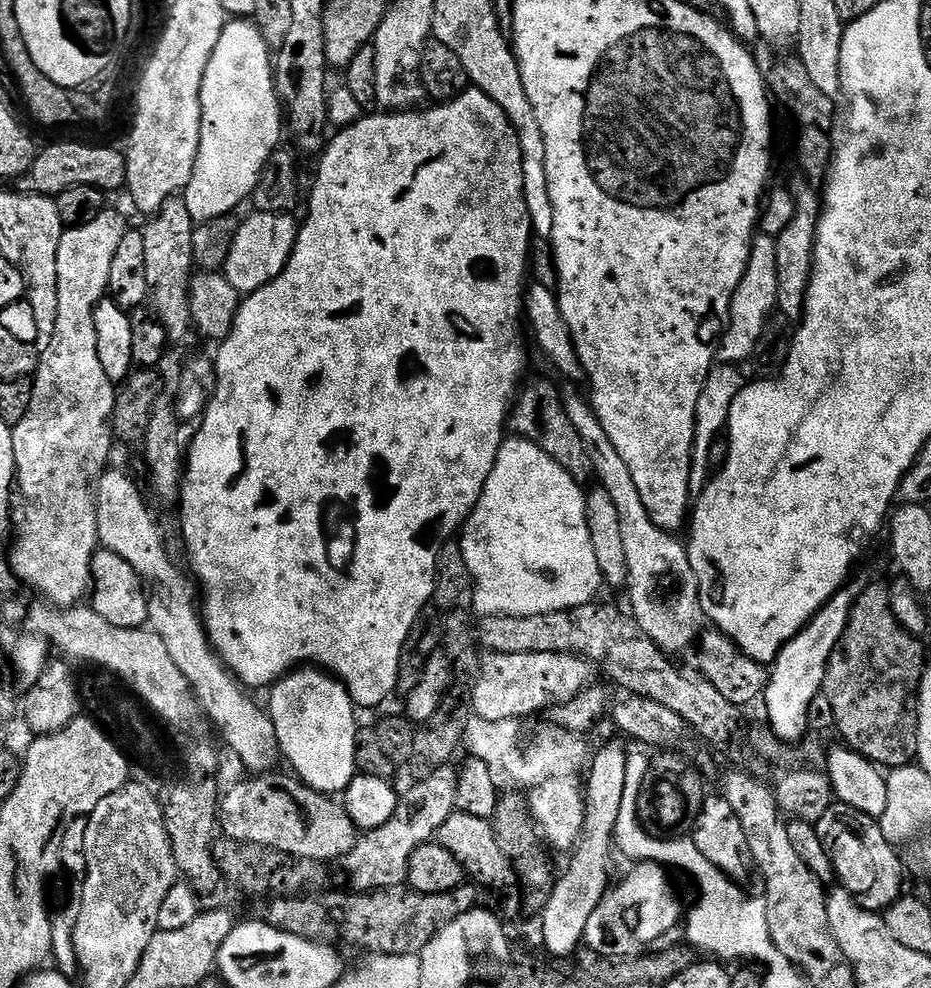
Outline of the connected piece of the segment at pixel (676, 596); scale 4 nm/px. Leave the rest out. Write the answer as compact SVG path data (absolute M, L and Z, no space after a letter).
M568 386L561 391L561 396L564 399L564 409L570 418L570 422L574 422L574 430L578 430L582 443L586 445L586 454L590 454L592 471L599 487L604 488L606 494L610 494L614 507L618 509L618 519L622 526L622 538L628 566L626 595L628 595L629 602L632 603L630 615L638 622L638 626L642 626L646 638L654 641L665 656L669 658L679 657L679 652L684 652L691 644L693 647L697 643L698 631L696 632L696 627L699 626L700 620L702 621L700 583L696 580L694 570L690 566L687 547L681 541L679 544L673 533L654 526L650 514L646 514L646 506L642 506L642 497L638 494L638 486L634 486L634 478L630 475L626 462L622 462L618 450L614 450L614 442L610 442L610 438L606 438L606 430L602 430L602 422L598 422L596 411L592 409L591 403L585 397L583 400L575 390L577 390L575 387Z

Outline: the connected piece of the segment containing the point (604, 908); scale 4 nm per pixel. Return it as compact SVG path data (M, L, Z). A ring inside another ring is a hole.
M640 862L636 868L620 885L613 887L604 895L598 910L590 914L590 922L586 922L584 931L584 944L593 948L598 954L603 956L614 956L617 958L627 958L629 956L641 955L645 950L651 949L655 940L660 940L668 931L673 929L679 922L676 919L676 905L672 896L668 896L668 887L664 885L664 876L660 876L663 864L649 864Z

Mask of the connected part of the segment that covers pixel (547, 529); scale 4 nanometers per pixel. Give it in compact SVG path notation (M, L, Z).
M519 438L505 439L498 450L498 458L494 462L494 470L490 470L490 478L486 478L486 486L482 490L482 498L474 506L474 510L468 516L468 523L462 529L462 535L458 543L465 558L465 564L472 576L471 603L476 603L481 617L485 616L533 616L534 614L550 614L558 610L570 610L583 604L593 603L597 599L596 591L602 588L600 567L598 558L594 558L594 546L590 543L590 530L586 526L586 499L585 489L567 472L550 458L538 446L534 446L528 440Z

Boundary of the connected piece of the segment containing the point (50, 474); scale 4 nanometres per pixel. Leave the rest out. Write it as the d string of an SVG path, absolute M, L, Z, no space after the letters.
M105 210L98 214L92 222L86 225L78 225L76 228L65 227L62 238L58 242L58 326L54 326L54 334L47 337L40 353L40 367L37 368L34 379L31 381L33 397L30 399L30 408L26 411L26 416L22 422L13 427L12 437L14 438L14 462L16 463L16 488L18 496L24 499L24 517L20 520L20 537L16 540L16 545L12 548L10 555L10 567L12 575L16 577L21 585L29 584L32 588L37 588L45 596L49 605L61 608L74 608L81 603L80 600L89 595L92 587L92 559L98 551L100 539L98 538L98 514L96 513L96 492L98 481L109 467L108 459L112 456L112 442L114 443L112 412L115 410L117 385L102 370L102 362L98 362L98 330L94 328L94 314L96 307L101 300L108 296L108 283L110 282L110 266L114 262L114 253L118 251L118 245L122 243L122 238L130 231L130 224L127 224L116 212Z

